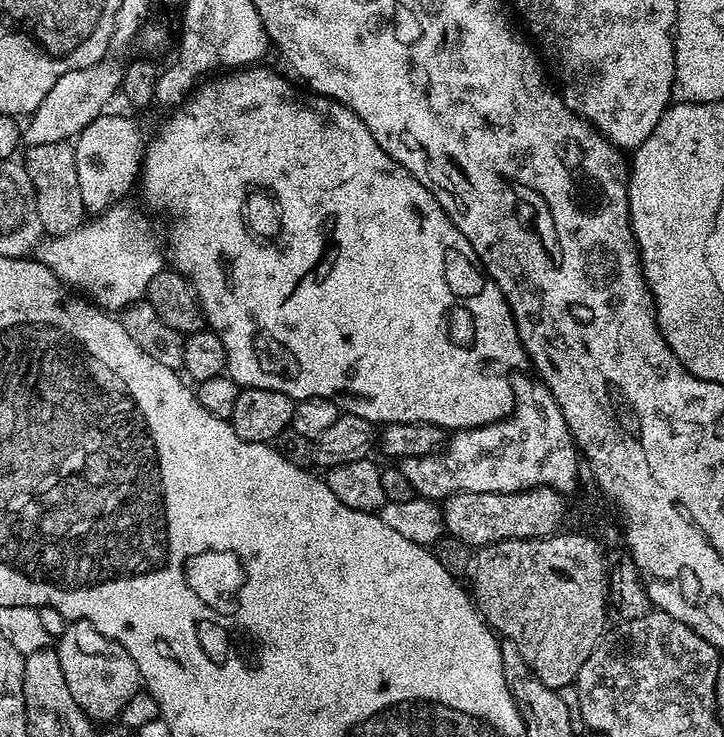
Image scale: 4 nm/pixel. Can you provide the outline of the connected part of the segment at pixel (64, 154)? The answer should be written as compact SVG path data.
M69 141L46 142L40 146L31 146L28 153L22 157L22 163L26 174L30 174L30 182L36 191L36 205L38 206L38 218L42 218L42 226L45 233L52 238L64 238L67 234L75 233L76 229L86 220L86 209L82 202L82 190L78 186L78 166L74 162L74 147Z

